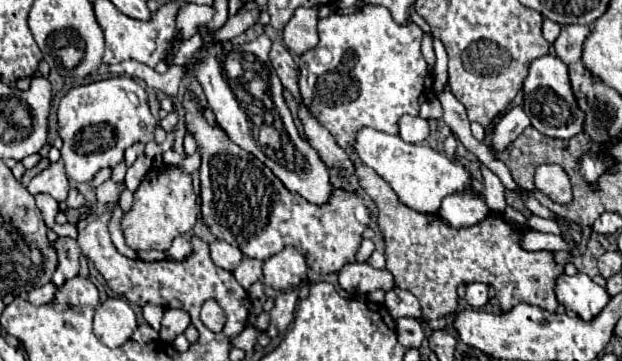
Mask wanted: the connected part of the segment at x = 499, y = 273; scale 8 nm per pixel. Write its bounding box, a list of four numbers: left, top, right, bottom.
[356,158,564,320]

